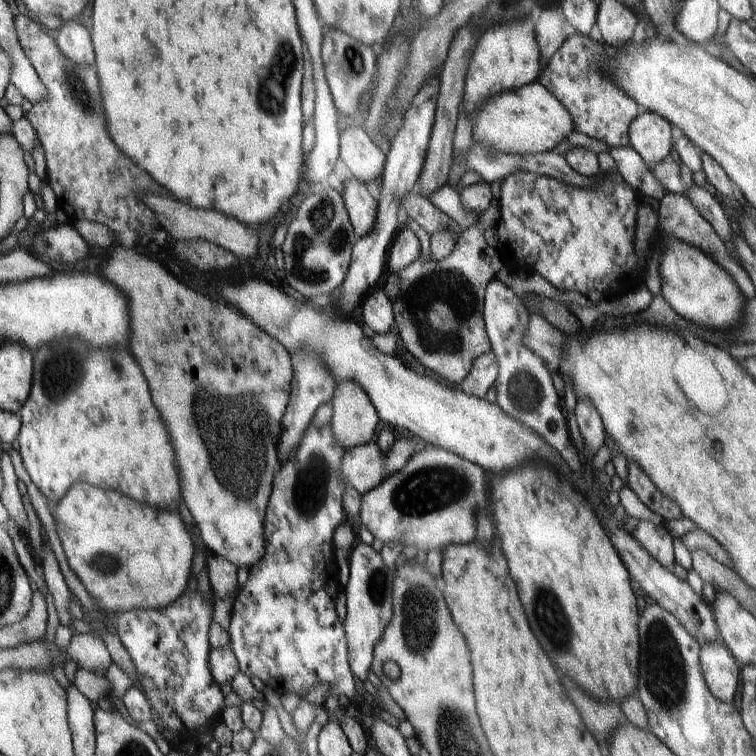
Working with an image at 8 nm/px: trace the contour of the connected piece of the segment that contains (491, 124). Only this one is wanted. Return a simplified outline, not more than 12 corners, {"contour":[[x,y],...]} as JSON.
{"contour":[[537,80],[485,101],[473,141],[550,153],[575,132]]}

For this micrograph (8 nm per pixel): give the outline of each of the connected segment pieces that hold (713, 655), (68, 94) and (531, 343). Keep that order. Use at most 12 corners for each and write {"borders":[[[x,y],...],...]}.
{"borders":[[[720,641],[699,651],[710,692],[733,703],[741,669]],[[15,16],[62,219],[150,242],[174,196],[112,141],[96,70]],[[529,316],[521,342],[558,369],[565,339],[542,316]]]}

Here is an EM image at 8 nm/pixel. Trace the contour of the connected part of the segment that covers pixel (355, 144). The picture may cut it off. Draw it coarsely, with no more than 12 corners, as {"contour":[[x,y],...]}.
{"contour":[[359,126],[339,133],[339,158],[358,181],[382,174],[385,154]]}

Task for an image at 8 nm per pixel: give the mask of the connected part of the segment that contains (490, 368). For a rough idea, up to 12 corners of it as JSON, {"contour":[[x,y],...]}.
{"contour":[[492,352],[480,356],[459,385],[484,399],[499,371]]}

